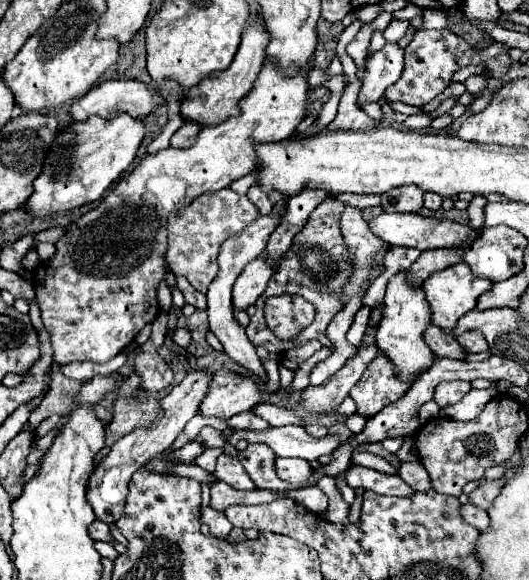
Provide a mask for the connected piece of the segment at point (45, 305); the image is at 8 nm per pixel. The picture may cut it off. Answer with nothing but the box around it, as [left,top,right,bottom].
[33,61,307,365]

